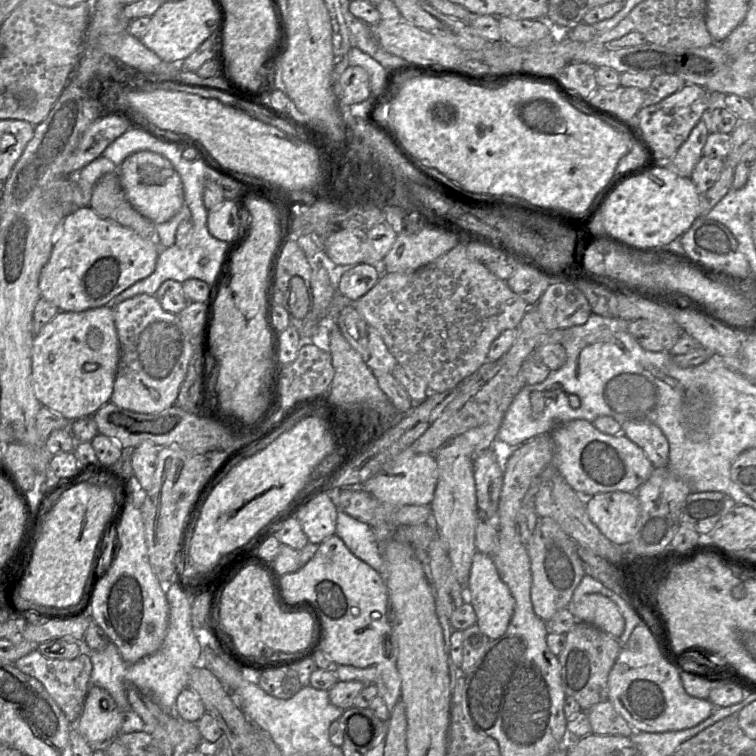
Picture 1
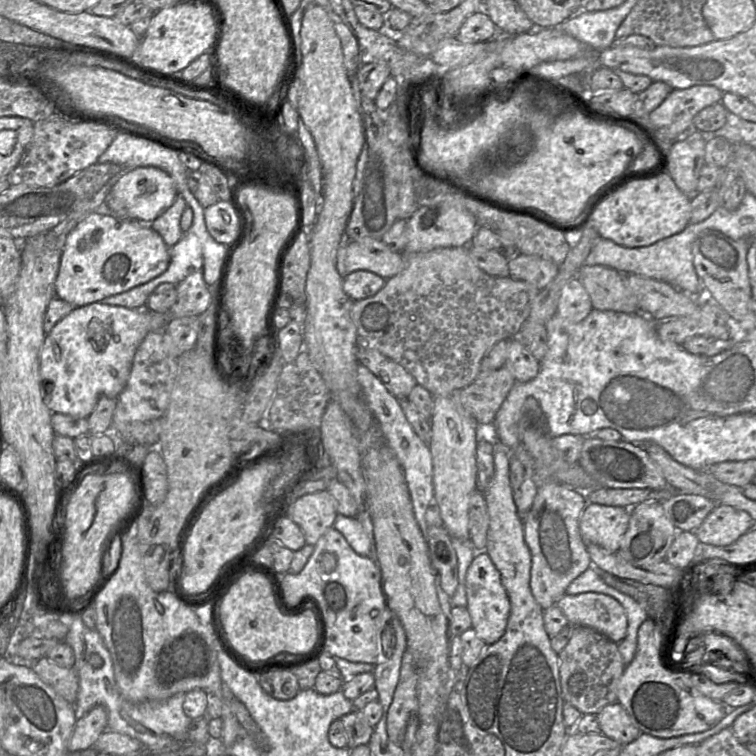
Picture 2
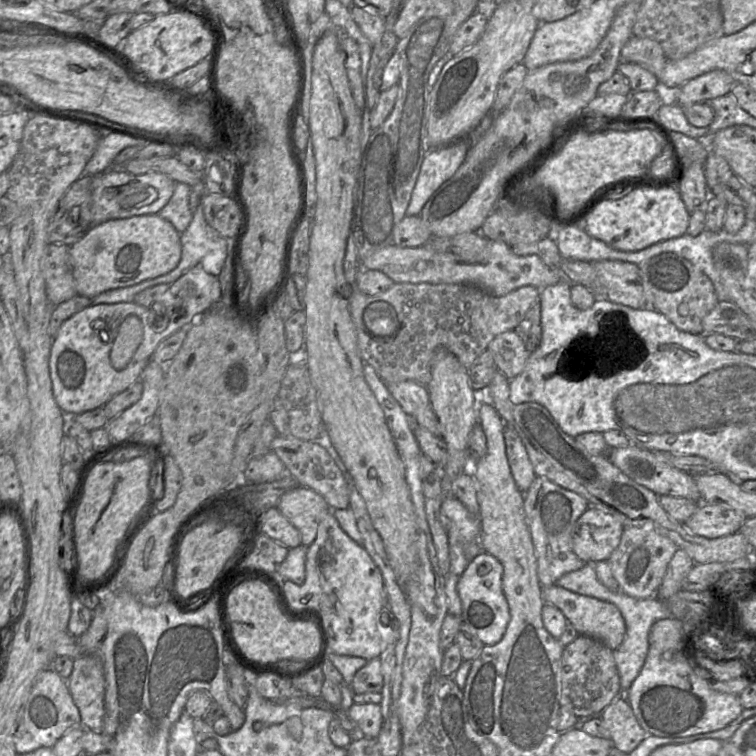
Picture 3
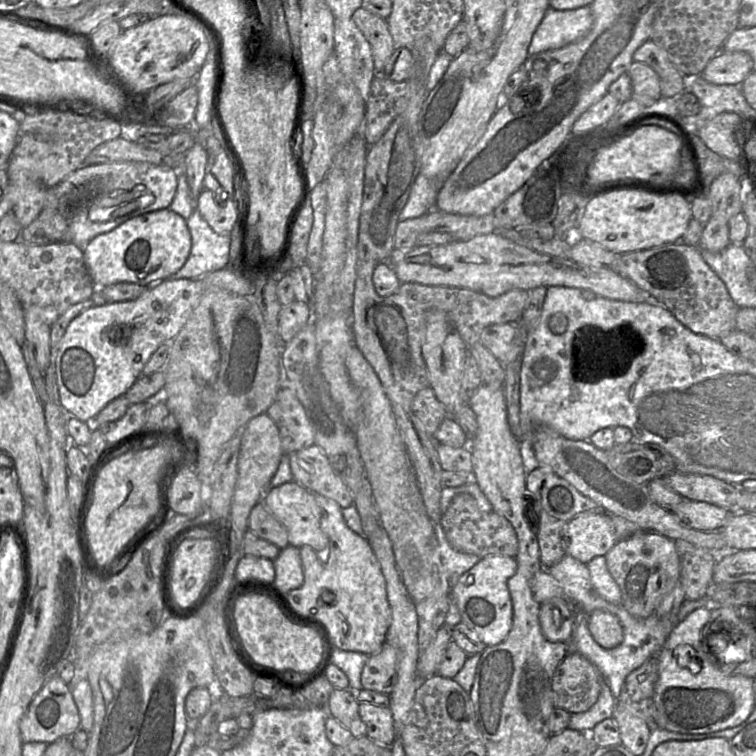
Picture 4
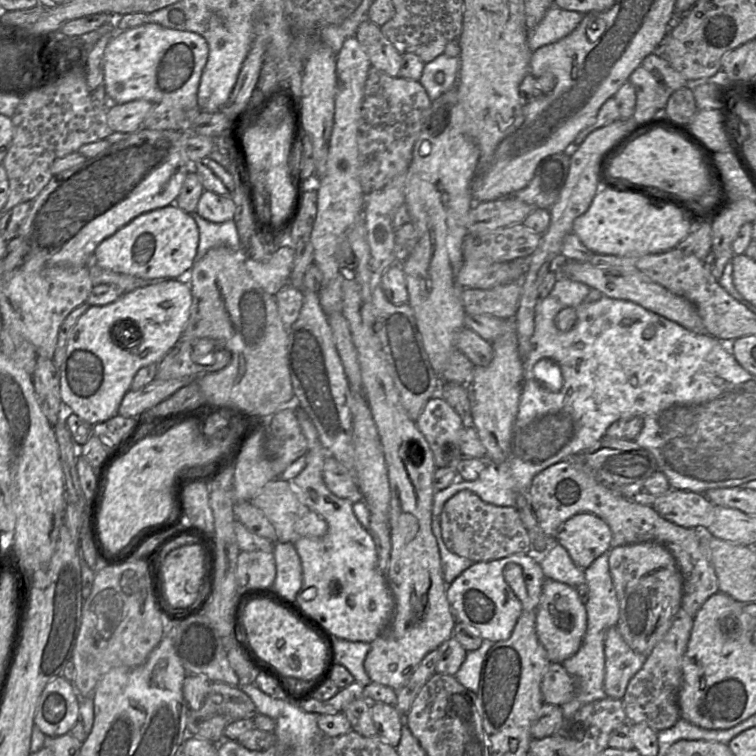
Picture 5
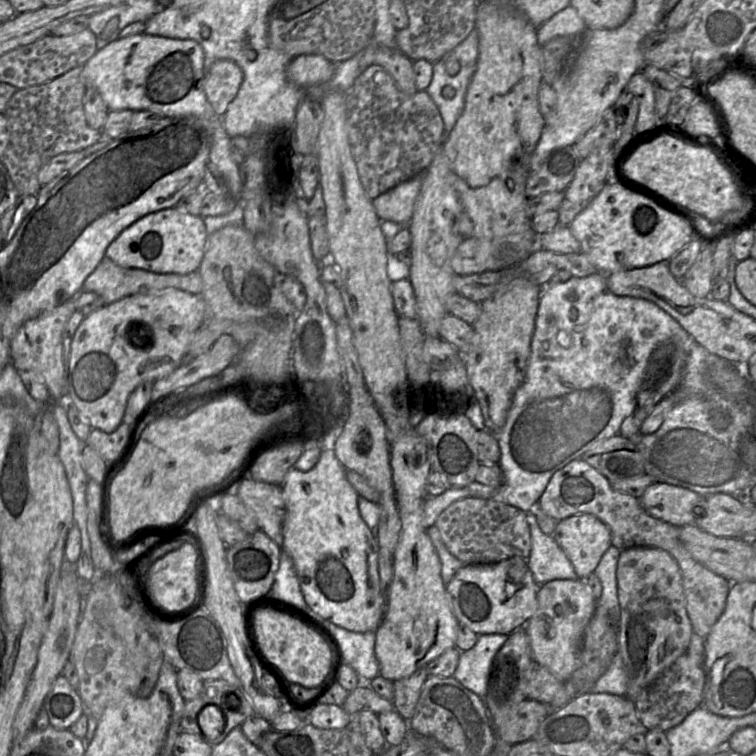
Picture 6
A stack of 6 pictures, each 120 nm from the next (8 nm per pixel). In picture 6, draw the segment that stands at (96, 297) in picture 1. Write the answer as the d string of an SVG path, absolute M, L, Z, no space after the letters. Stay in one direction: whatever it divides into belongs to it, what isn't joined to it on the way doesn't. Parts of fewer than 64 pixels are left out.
M171 207L147 214L123 230L108 246L105 258L123 268L137 268L159 274L188 274L198 271L207 239L201 215L191 215Z

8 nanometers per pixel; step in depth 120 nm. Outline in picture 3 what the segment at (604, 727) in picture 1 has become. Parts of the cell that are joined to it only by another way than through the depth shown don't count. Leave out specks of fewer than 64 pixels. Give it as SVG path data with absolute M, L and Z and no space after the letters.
M624 696L616 698L599 716L610 733L611 744L624 755L632 752L647 735Z

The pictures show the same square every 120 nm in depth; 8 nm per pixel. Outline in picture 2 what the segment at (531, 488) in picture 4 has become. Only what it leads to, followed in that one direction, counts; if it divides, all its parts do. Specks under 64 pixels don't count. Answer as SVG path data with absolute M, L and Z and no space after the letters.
M558 482L539 485L532 507L523 520L524 539L531 553L532 594L543 610L554 605L566 594L569 584L591 567L586 542L581 536L579 523L586 506L583 492Z

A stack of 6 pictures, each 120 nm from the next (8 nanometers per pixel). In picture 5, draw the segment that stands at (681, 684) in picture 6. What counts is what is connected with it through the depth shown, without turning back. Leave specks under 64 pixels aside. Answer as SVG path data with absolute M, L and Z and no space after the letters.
M682 608L676 614L665 636L647 656L642 668L629 681L621 699L627 722L645 723L656 732L669 729L680 718L678 692L683 681L682 657L686 651L693 618Z

